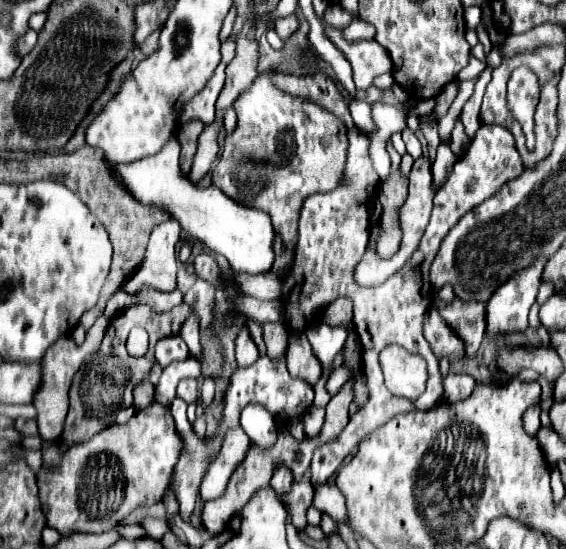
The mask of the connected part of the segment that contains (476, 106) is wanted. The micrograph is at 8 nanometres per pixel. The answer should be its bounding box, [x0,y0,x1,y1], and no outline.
[460,67,492,139]

